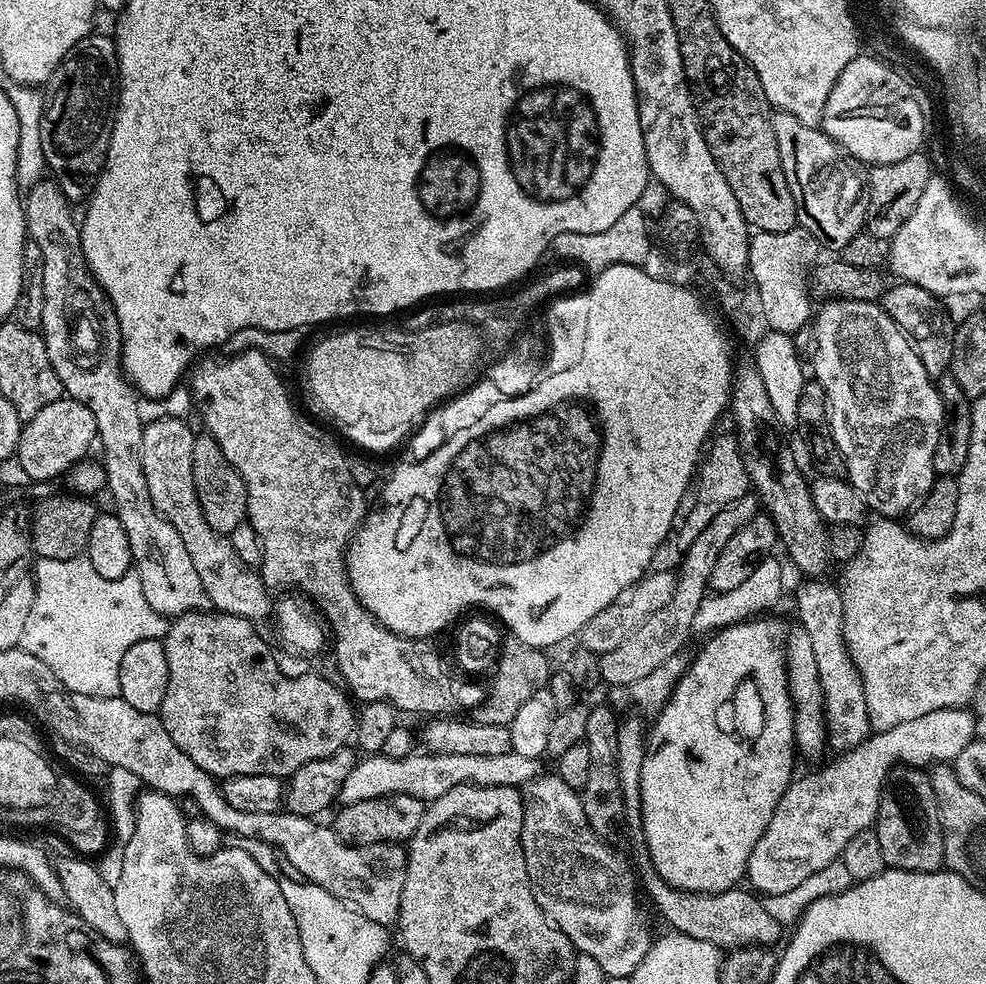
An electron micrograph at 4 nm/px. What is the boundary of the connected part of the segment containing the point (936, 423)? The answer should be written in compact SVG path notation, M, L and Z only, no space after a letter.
M832 298L821 304L824 305L821 308L819 305L814 316L816 353L812 356L812 368L816 371L813 372L814 378L820 383L822 390L826 390L828 430L832 433L834 442L840 451L840 458L846 469L846 479L849 484L854 485L860 491L860 496L871 511L873 508L876 514L884 518L907 517L924 503L933 484L938 479L938 473L934 470L934 454L938 446L940 431L944 428L944 403L940 397L939 387L934 383L933 377L926 374L926 366L922 366L922 362L904 329L896 325L894 318L890 318L890 314L886 314L886 310L880 307L879 303L870 300L837 300Z

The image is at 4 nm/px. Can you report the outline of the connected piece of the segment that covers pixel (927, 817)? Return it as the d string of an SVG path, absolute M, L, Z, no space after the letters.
M897 766L888 773L888 783L878 806L874 830L888 868L903 872L938 872L944 868L944 835L938 802L928 772L911 766Z

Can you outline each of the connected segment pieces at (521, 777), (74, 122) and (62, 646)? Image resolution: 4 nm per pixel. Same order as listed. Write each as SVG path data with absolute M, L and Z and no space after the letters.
M514 751L506 754L413 754L406 758L386 758L382 754L368 754L357 759L355 766L346 774L346 782L342 782L338 800L341 805L354 802L366 802L370 798L397 796L406 794L410 798L418 798L431 802L442 798L446 790L454 790L454 786L463 784L481 784L482 786L510 786L520 788L529 784L533 778L541 775L541 761L527 757Z
M89 34L86 38L82 38L64 55L64 61L56 67L55 74L46 85L44 96L44 113L40 127L44 162L51 171L52 168L56 171L54 176L62 194L66 194L68 203L73 206L83 205L96 189L100 172L104 169L104 159L108 156L112 127L116 121L118 104L116 42L111 35L96 35Z
M86 558L43 561L44 580L36 580L34 606L26 617L19 647L46 662L50 670L72 692L91 696L119 696L119 667L126 650L143 639L161 639L168 633L169 621L150 606L142 592L142 582L134 574L111 580L102 578Z

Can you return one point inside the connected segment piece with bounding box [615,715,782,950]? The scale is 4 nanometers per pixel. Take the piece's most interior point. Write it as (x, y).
(735, 918)

